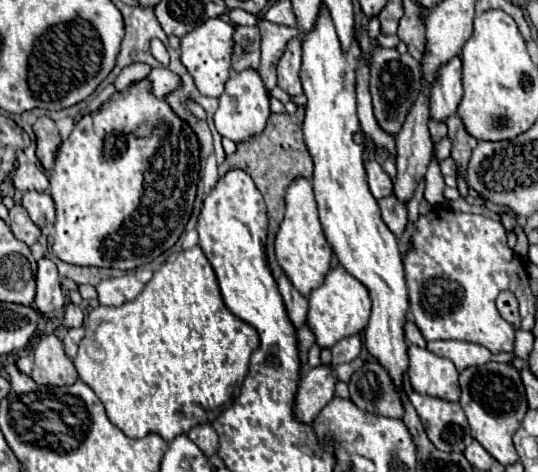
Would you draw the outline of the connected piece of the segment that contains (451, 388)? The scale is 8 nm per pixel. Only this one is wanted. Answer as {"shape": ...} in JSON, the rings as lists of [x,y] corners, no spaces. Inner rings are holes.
{"shape":[[[409,345],[409,383],[419,395],[459,401],[459,371],[451,359],[433,355],[427,349]]]}

